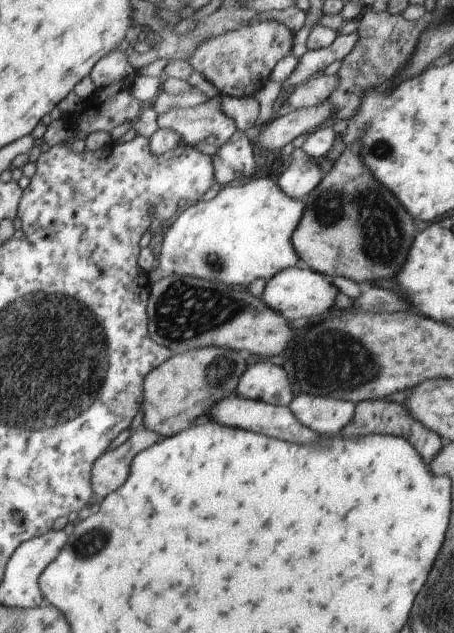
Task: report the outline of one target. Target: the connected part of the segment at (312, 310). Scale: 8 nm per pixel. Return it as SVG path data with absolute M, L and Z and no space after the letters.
M299 264L292 268L284 269L267 280L263 289L262 301L269 305L270 309L281 313L286 321L308 317L320 319L329 312L335 311L335 299L339 294L339 289L328 276L317 271L313 271L309 266Z

